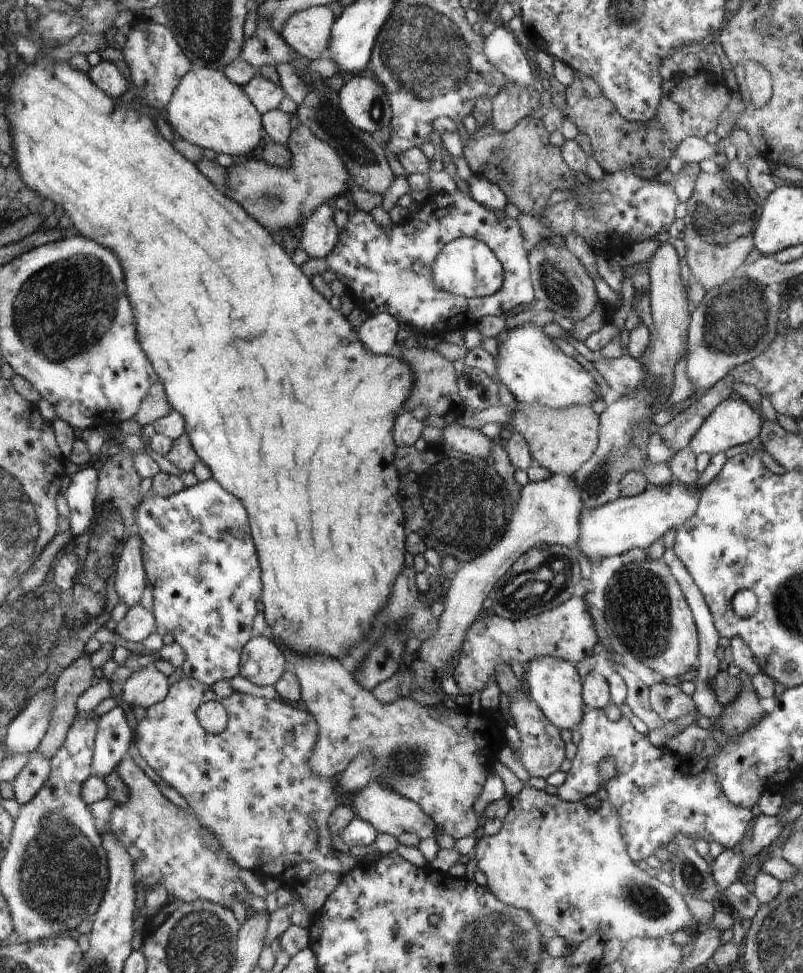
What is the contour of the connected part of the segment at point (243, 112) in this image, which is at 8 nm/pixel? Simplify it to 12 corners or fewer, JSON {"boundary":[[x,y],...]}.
{"boundary":[[195,68],[168,121],[176,136],[242,156],[260,114],[226,72]]}

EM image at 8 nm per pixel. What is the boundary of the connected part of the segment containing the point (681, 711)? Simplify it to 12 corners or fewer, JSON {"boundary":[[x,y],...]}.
{"boundary":[[656,682],[650,706],[664,721],[694,715],[692,697]]}

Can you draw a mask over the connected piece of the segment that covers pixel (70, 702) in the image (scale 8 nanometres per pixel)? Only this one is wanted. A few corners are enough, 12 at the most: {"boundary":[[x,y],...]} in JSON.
{"boundary":[[88,655],[56,683],[56,710],[39,751],[52,760],[79,720],[81,696],[94,686]]}

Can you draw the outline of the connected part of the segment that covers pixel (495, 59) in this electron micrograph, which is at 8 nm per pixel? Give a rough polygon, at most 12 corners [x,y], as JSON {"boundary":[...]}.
{"boundary":[[506,24],[486,37],[487,58],[507,80],[530,86],[528,58]]}

